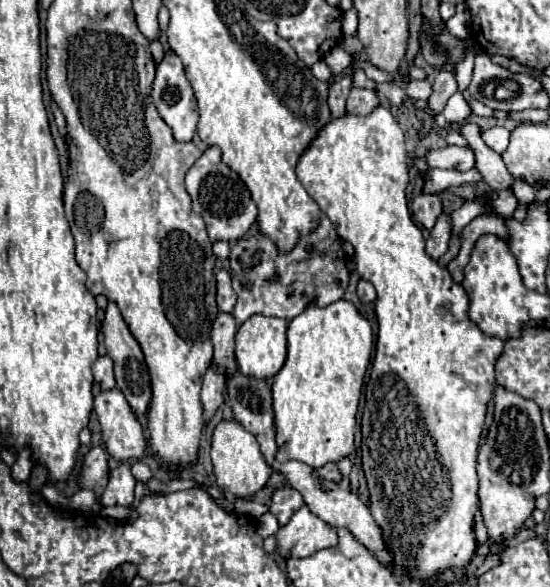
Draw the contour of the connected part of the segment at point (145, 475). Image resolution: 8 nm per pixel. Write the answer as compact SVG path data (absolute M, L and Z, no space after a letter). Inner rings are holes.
M134 461L132 463L132 473L134 473L136 481L148 481L152 477L152 471L144 461Z

